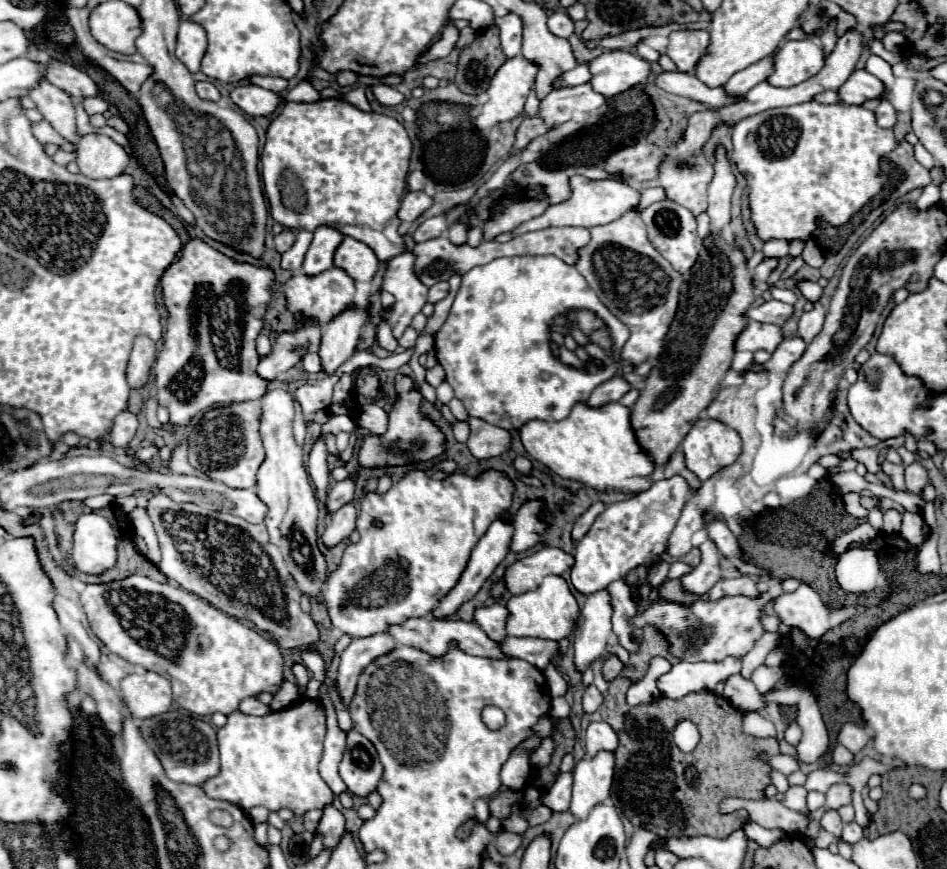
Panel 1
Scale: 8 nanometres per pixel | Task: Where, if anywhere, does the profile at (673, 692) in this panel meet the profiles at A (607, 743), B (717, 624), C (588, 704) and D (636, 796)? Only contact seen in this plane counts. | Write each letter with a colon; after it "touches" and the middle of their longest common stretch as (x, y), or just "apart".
A: apart
B: touches (711, 661)
C: apart
D: touches (686, 694)

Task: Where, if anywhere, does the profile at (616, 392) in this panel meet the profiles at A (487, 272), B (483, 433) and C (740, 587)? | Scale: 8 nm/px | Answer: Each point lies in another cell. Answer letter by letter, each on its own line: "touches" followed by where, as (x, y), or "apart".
A: touches (600, 384)
B: apart
C: apart

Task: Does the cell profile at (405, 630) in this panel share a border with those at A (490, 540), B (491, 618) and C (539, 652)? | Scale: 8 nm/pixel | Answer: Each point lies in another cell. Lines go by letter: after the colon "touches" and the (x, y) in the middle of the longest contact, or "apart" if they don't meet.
A: touches (438, 618)
B: touches (484, 632)
C: touches (502, 651)

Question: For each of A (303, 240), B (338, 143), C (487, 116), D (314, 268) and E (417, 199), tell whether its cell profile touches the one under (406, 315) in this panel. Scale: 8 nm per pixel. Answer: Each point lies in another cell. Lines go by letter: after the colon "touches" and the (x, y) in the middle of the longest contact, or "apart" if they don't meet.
A: apart
B: touches (395, 255)
C: apart
D: apart
E: apart

